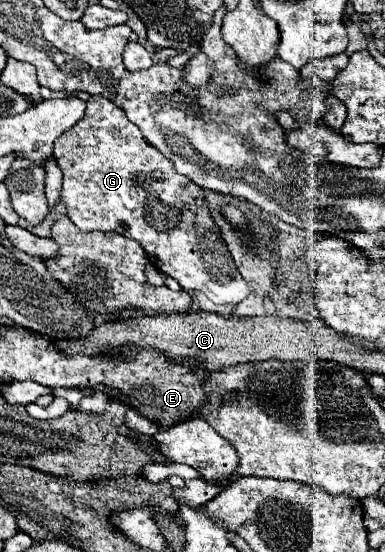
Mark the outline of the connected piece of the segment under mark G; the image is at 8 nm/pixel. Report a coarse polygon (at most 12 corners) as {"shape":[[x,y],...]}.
{"shape":[[92,96],[54,144],[82,230],[214,304],[250,288],[204,190]]}

